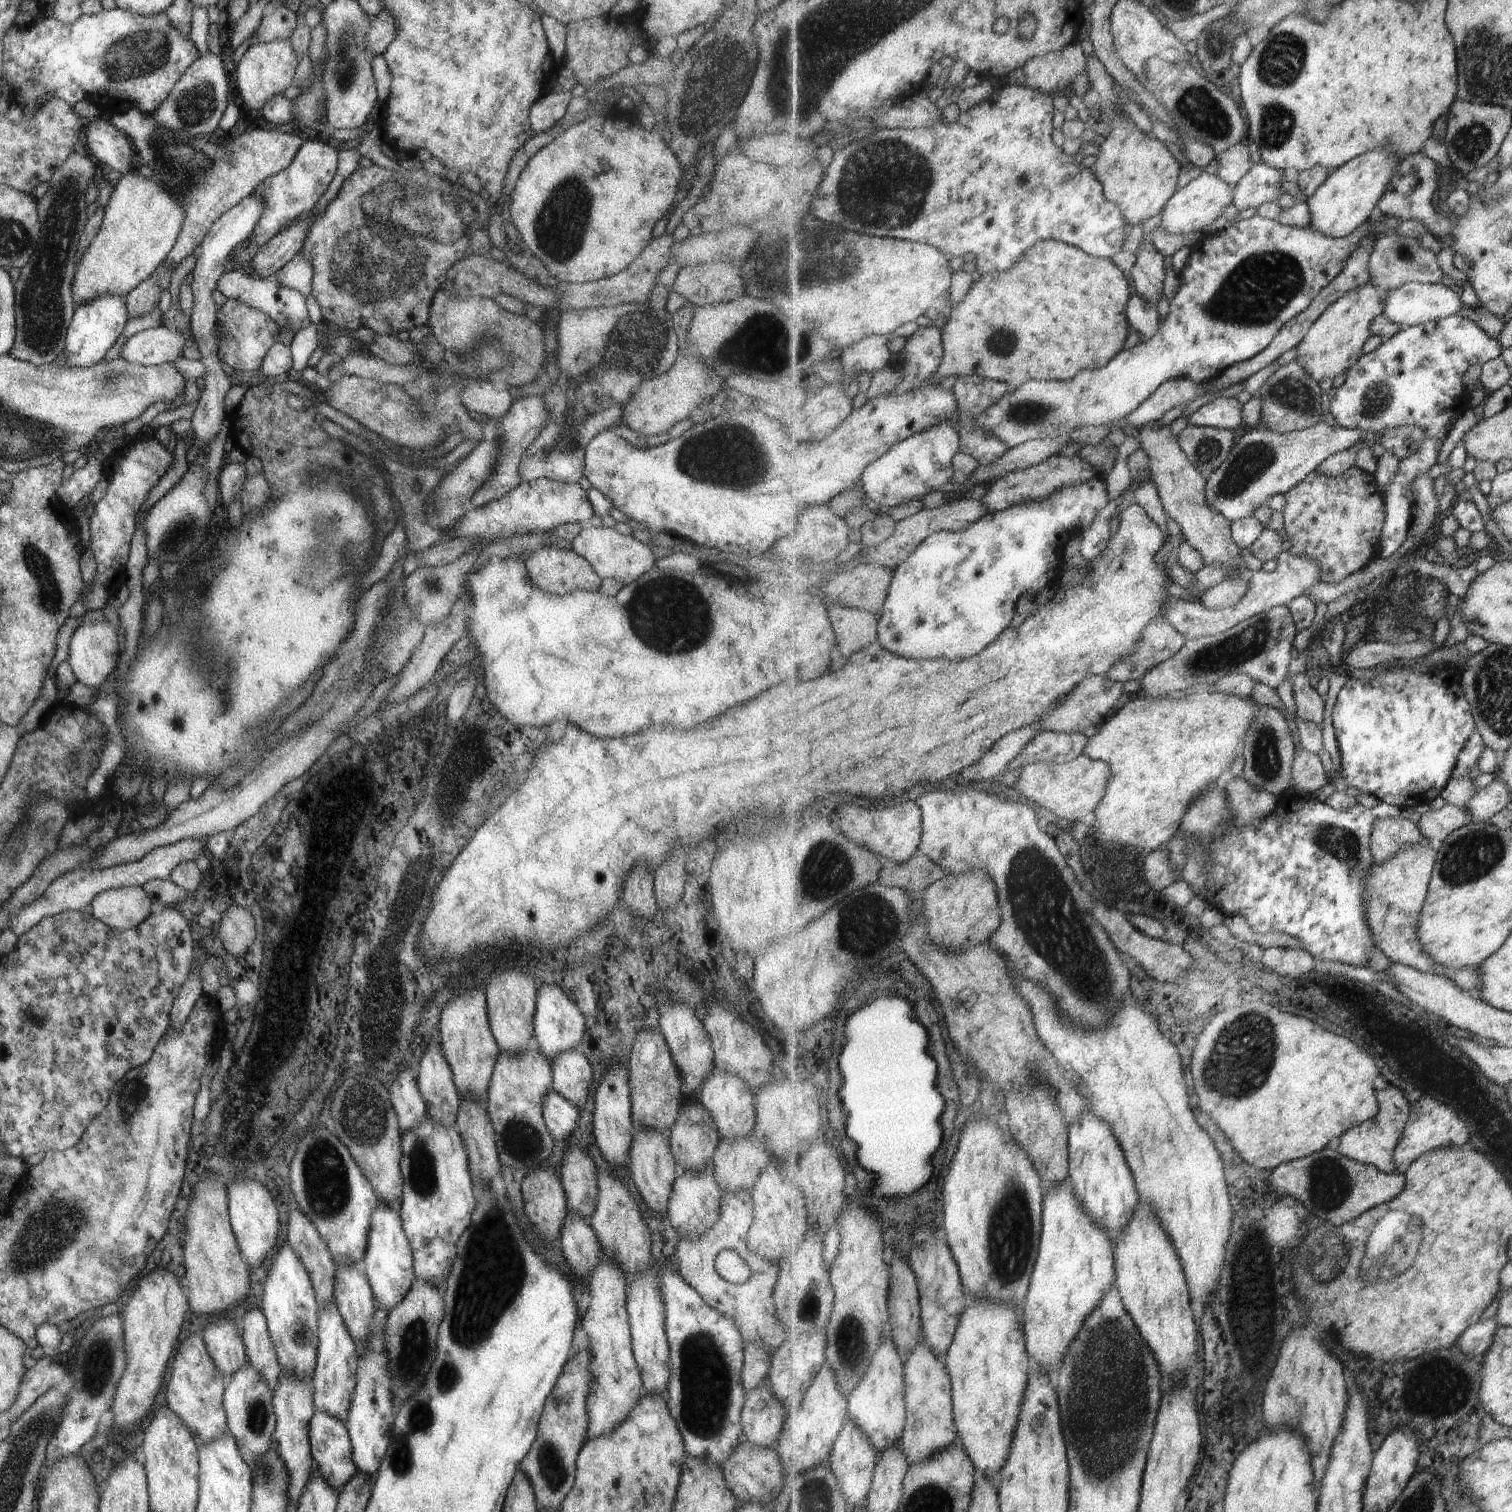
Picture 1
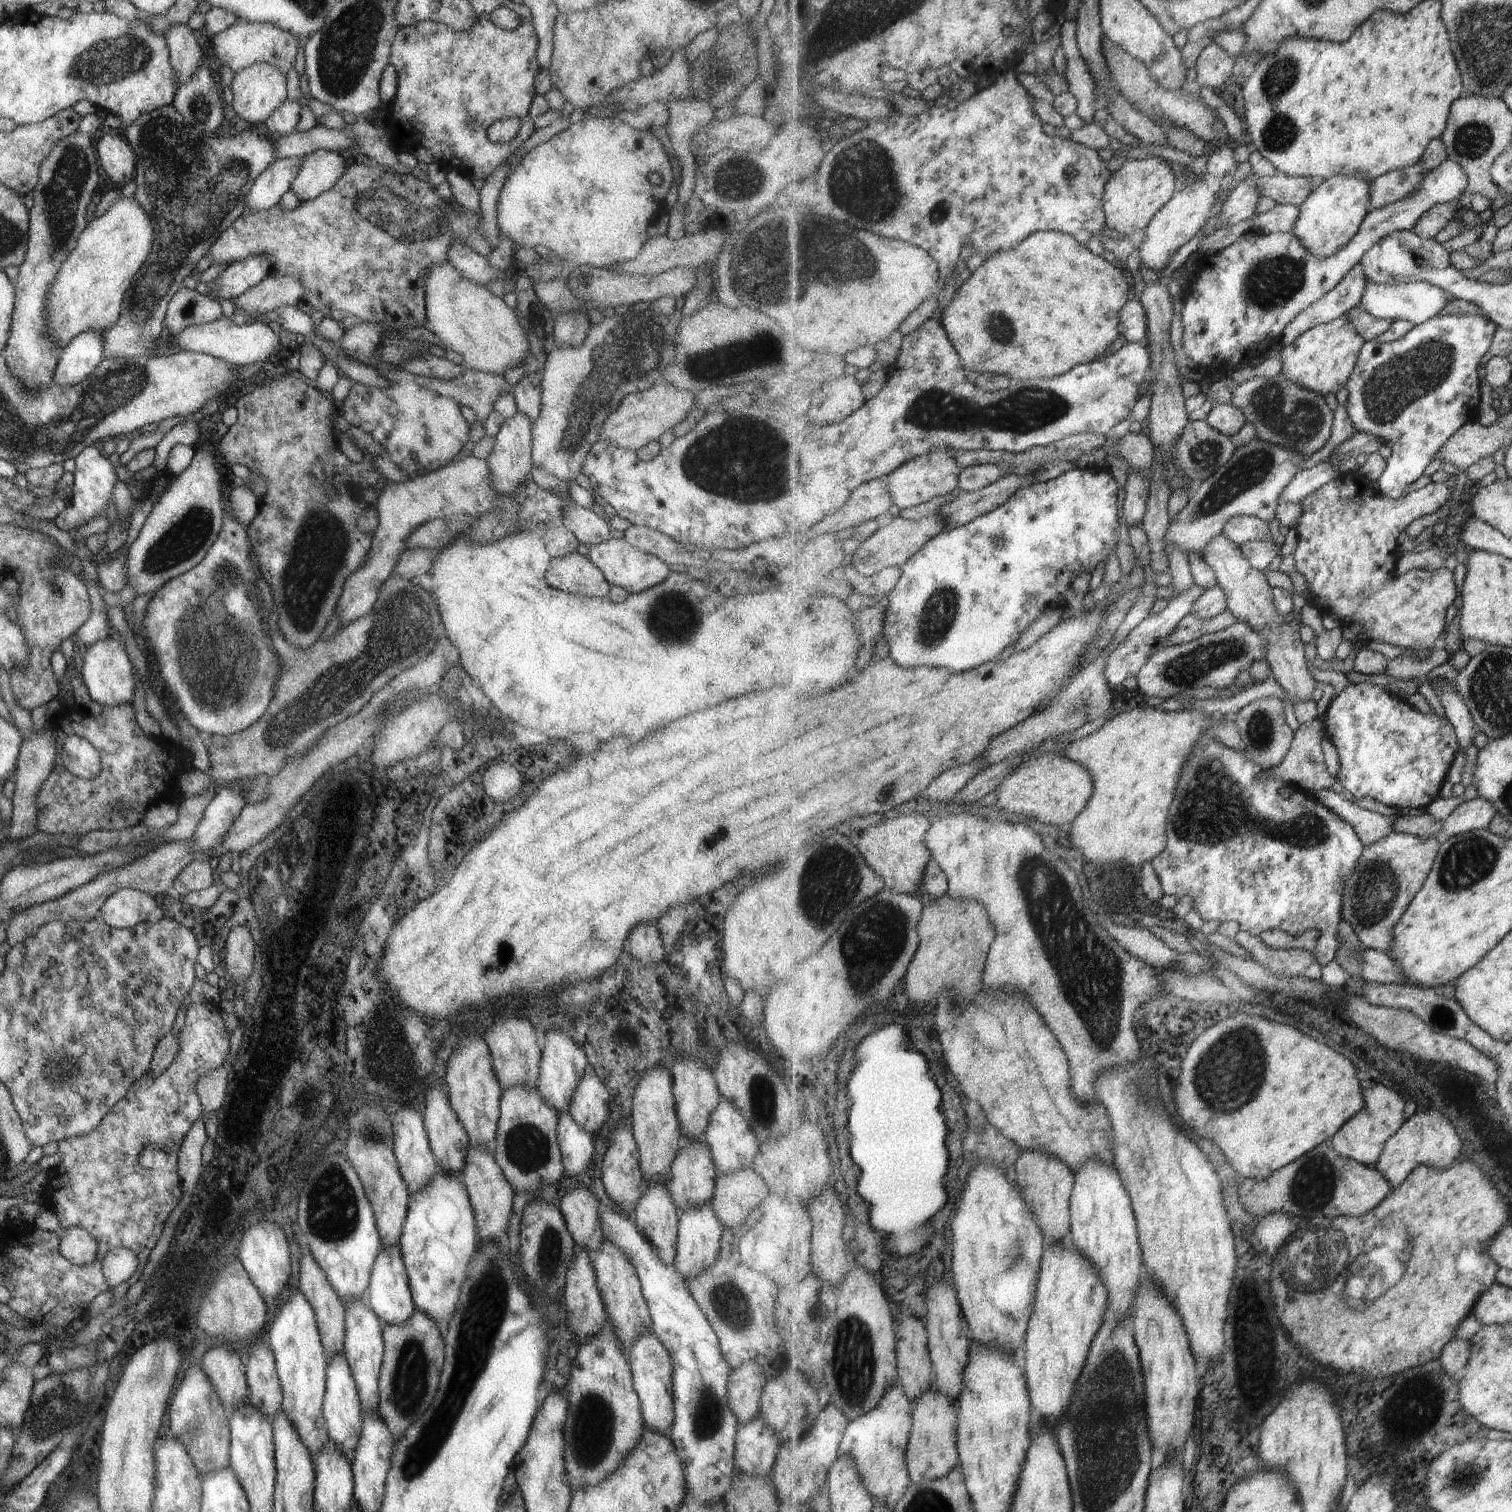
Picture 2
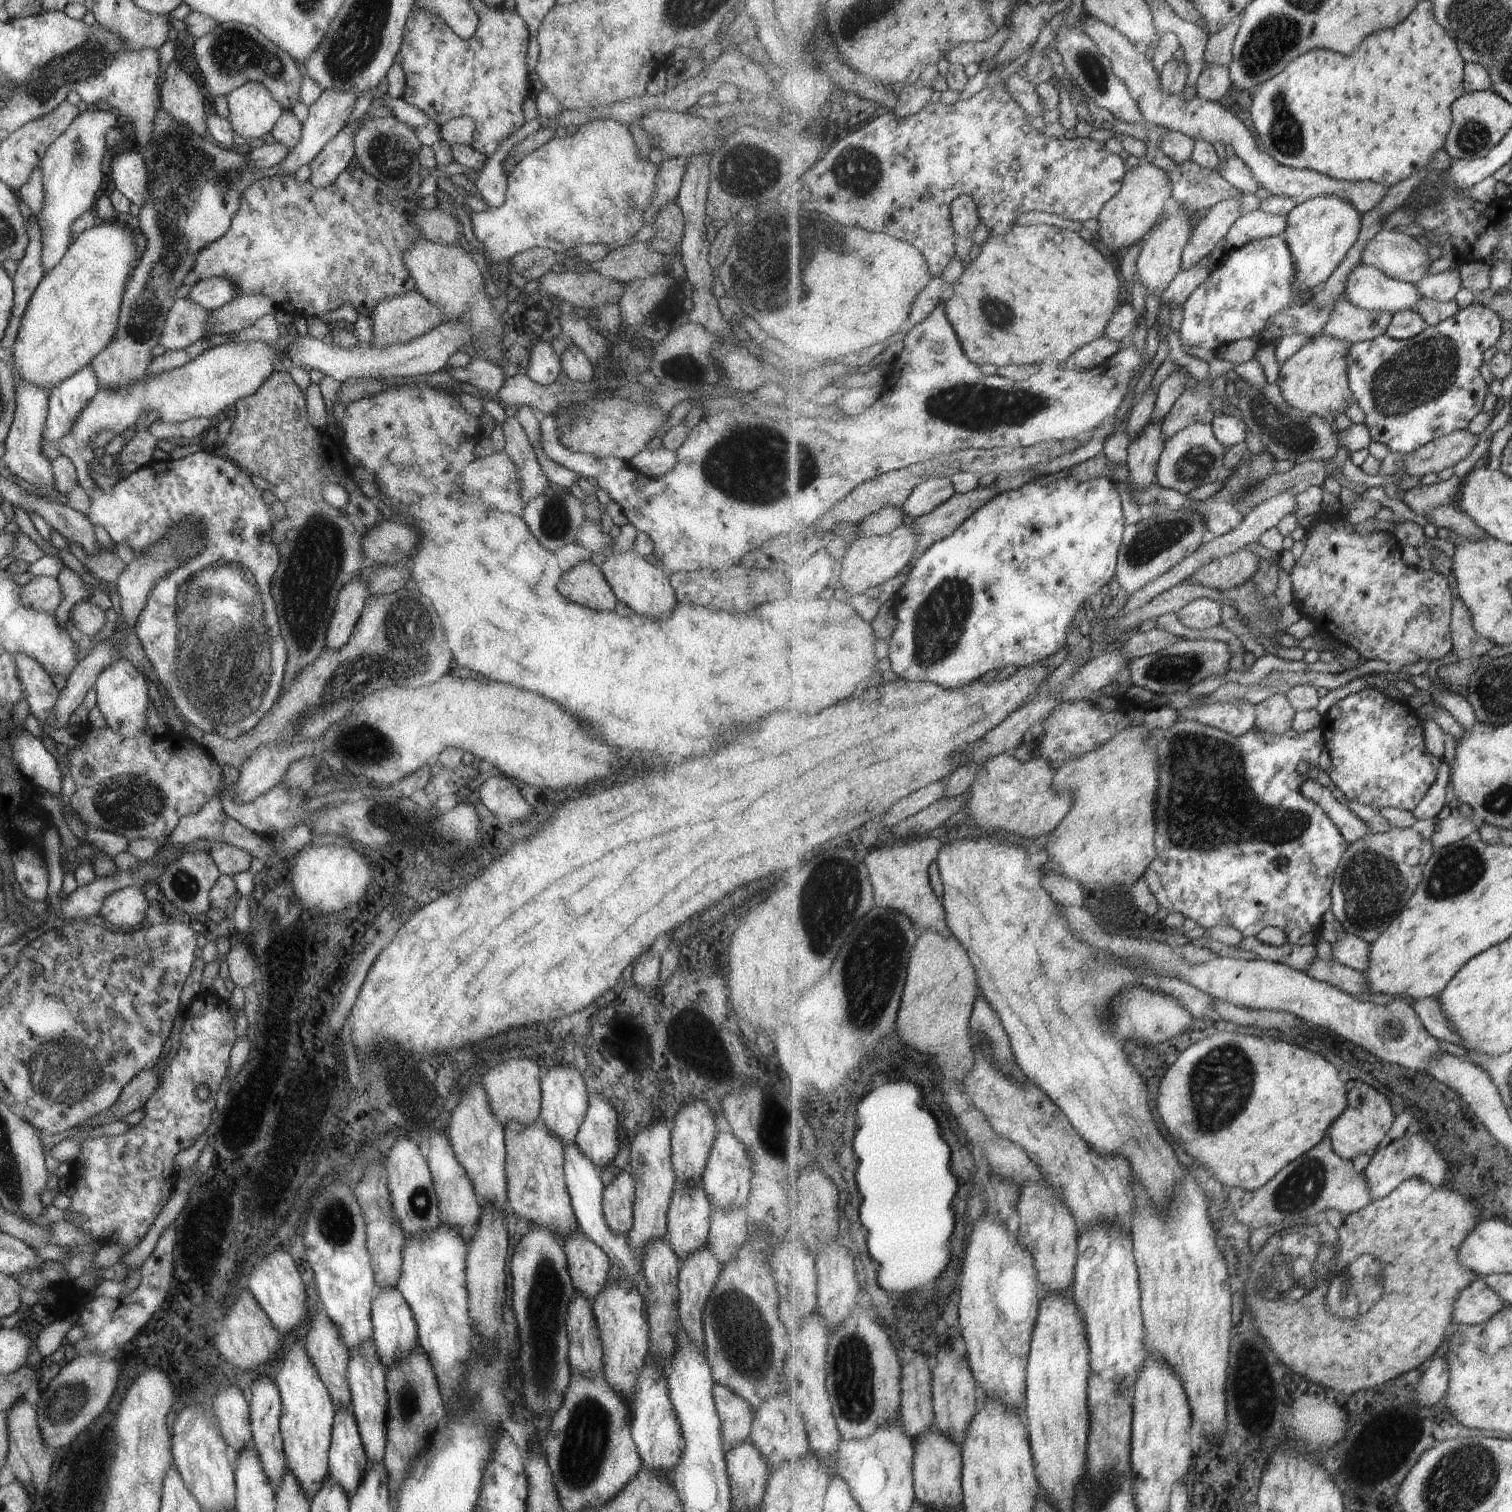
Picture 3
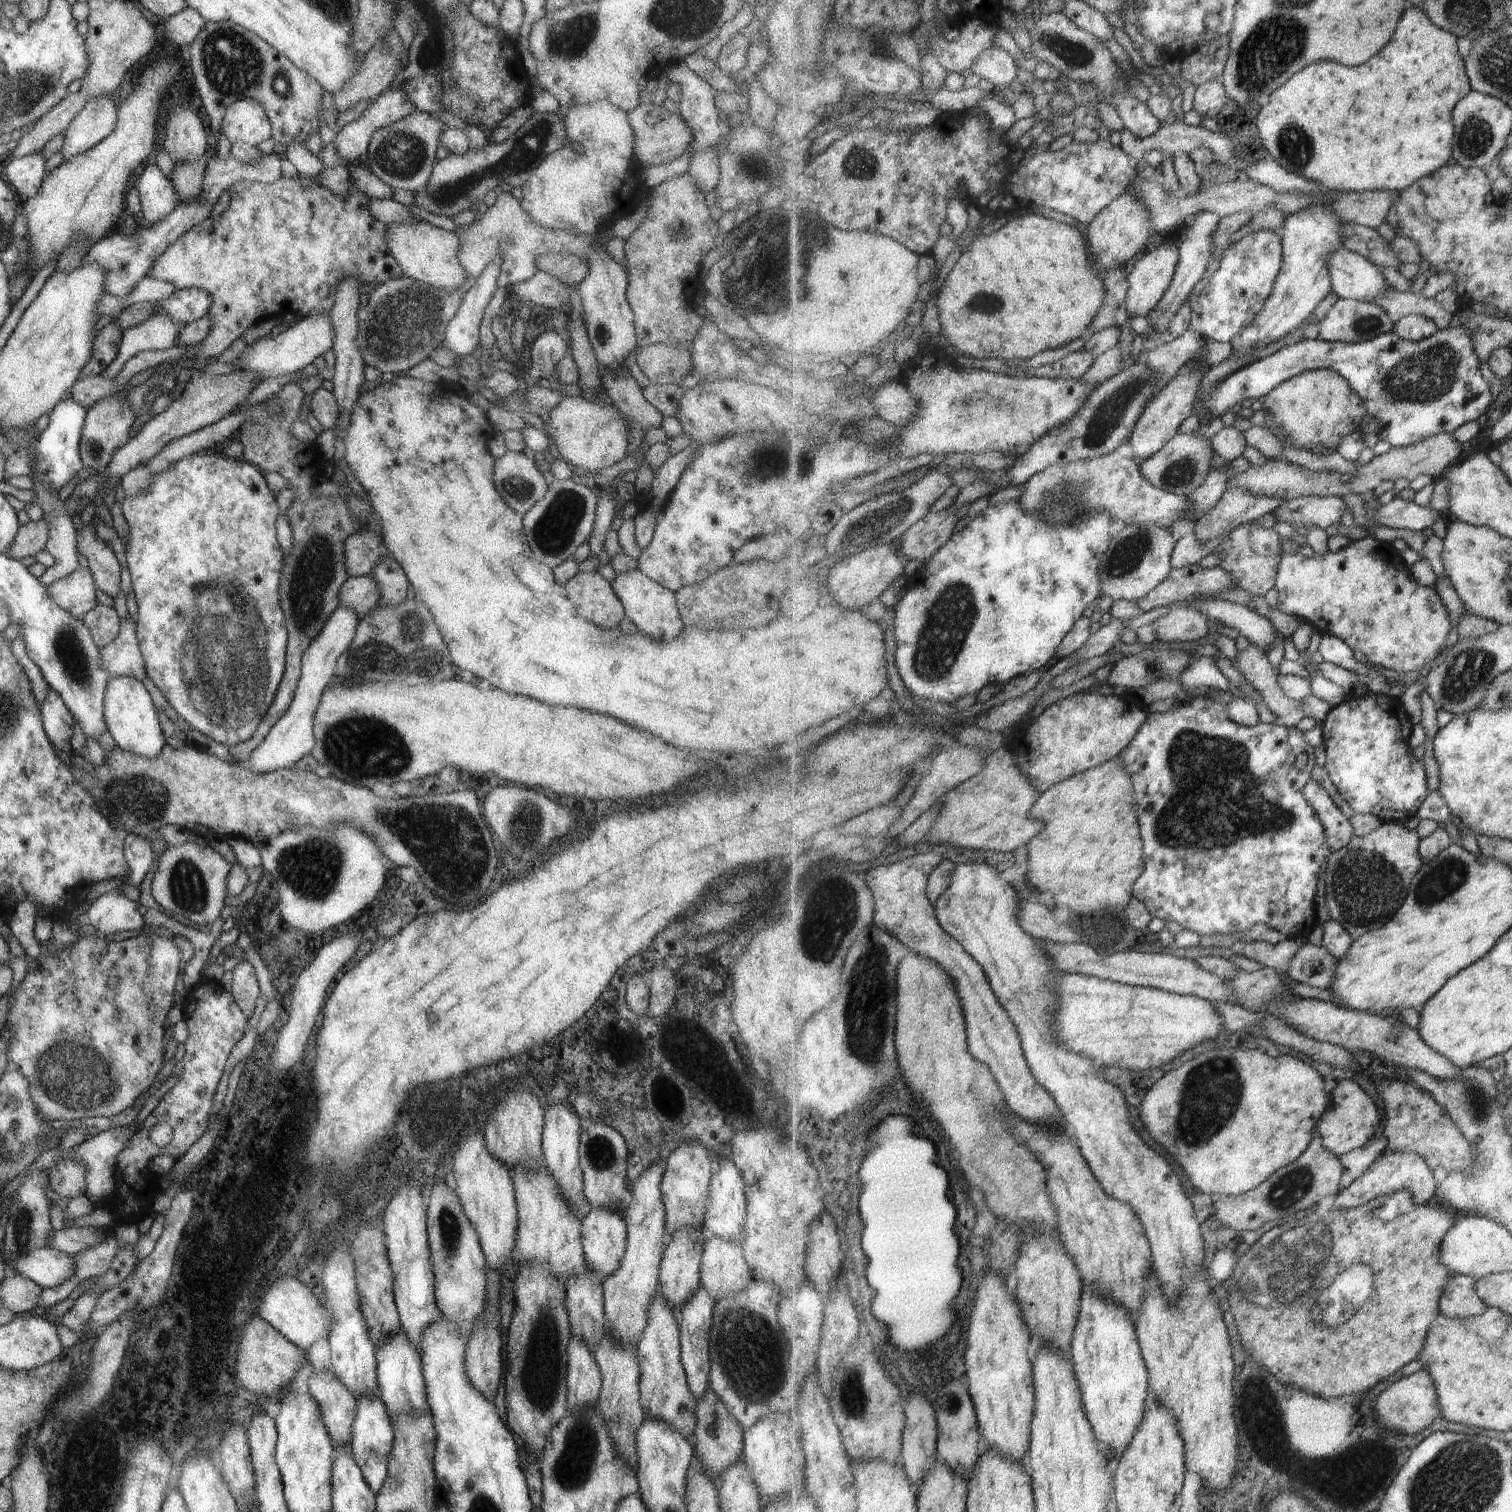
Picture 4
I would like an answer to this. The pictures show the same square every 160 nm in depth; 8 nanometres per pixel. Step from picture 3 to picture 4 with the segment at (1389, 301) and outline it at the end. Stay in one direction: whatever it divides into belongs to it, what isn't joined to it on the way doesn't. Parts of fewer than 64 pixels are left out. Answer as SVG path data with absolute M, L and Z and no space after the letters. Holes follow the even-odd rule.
M1341 248L1341 250L1337 250L1331 256L1333 258L1329 258L1329 264L1331 264L1329 272L1331 272L1333 290L1335 290L1340 299L1371 303L1373 298L1389 292L1387 288L1391 287L1391 284L1387 282L1387 278L1383 276L1383 272L1373 262L1365 258L1365 256L1361 256L1361 254L1352 252L1347 248Z

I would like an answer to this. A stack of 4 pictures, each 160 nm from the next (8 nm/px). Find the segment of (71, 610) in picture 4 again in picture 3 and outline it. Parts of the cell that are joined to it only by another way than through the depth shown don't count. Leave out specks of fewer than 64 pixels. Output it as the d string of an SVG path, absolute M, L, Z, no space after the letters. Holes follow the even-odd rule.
M34 577L19 590L19 604L39 612L52 613L61 602L61 590L56 578Z

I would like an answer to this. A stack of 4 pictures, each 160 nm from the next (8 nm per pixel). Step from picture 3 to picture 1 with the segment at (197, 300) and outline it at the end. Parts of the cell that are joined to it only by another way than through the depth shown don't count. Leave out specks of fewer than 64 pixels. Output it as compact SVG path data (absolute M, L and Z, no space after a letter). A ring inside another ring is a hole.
M312 215L293 226L277 231L265 244L262 244L251 257L250 277L262 279L277 272L292 256L298 254Z

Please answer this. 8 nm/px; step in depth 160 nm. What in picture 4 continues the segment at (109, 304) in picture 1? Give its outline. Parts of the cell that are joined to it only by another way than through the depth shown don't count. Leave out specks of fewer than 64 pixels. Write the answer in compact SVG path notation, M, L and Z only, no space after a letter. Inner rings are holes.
M73 396L61 398L47 414L49 422L35 440L35 476L55 492L67 484L82 468L79 457L79 438L86 412L87 408L77 404Z

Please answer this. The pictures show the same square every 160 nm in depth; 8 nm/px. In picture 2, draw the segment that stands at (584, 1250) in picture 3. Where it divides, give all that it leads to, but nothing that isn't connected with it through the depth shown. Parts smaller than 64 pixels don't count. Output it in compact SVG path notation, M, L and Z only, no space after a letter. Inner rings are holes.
M575 1188L561 1197L559 1211L563 1214L565 1228L577 1246L594 1254L603 1238L599 1222L600 1203L587 1188Z

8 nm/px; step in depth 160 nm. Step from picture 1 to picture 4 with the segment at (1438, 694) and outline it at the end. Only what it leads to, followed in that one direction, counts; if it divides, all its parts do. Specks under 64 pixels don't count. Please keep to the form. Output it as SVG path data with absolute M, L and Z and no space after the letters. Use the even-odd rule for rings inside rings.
M1383 693L1352 697L1332 708L1322 724L1327 762L1324 768L1342 798L1359 814L1375 814L1384 823L1417 815L1431 790L1423 760L1415 760L1409 738L1413 722L1401 700Z

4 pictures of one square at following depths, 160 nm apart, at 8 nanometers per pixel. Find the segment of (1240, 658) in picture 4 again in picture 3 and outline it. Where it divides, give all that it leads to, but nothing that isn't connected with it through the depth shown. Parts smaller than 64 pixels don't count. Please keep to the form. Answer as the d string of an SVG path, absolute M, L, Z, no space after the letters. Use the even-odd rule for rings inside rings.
M1276 693L1255 706L1255 730L1277 736L1293 729L1294 722L1299 719L1299 713L1291 706L1286 694Z

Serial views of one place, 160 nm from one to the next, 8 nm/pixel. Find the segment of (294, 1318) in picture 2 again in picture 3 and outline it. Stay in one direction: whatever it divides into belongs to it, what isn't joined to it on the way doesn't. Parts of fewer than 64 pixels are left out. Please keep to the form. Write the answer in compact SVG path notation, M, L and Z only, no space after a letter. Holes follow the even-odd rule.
M294 1342L287 1352L280 1351L276 1363L280 1368L274 1382L280 1395L279 1433L286 1468L291 1470L301 1490L310 1498L321 1488L321 1482L328 1474L328 1450L335 1410L327 1388L319 1380L315 1366L299 1342Z

